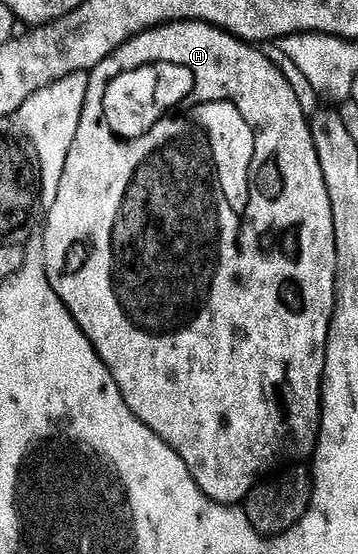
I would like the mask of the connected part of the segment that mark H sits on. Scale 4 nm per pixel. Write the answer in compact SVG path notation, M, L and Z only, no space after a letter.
M173 21L137 34L117 51L110 53L96 69L90 70L85 91L85 105L81 111L81 119L77 123L77 135L73 139L73 145L69 147L69 157L65 159L65 169L61 171L61 183L57 187L57 195L46 206L47 222L43 225L43 249L41 248L43 266L53 291L57 291L61 303L73 315L77 327L81 327L81 331L105 363L109 375L113 375L129 411L133 411L137 420L145 423L149 431L158 435L179 456L199 490L210 501L228 507L235 507L246 501L257 482L270 474L267 473L270 469L275 469L286 461L295 461L306 453L308 456L314 450L321 412L323 368L327 362L327 336L331 330L331 317L335 314L337 253L333 231L333 209L329 203L329 191L325 187L325 175L321 175L321 163L317 159L317 147L313 143L311 123L308 114L303 114L303 105L299 102L294 87L287 82L286 75L265 54L258 53L255 49L258 48L254 44L241 41L232 33L215 29L200 21Z

